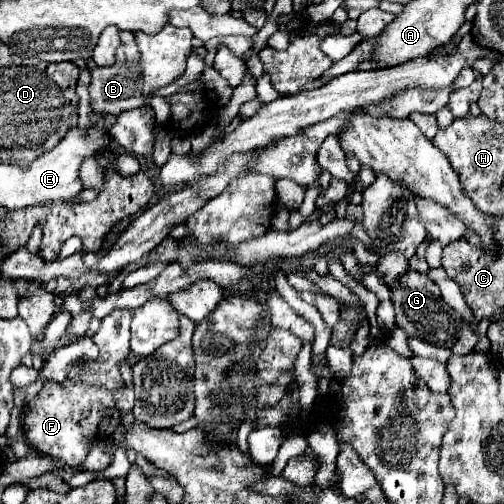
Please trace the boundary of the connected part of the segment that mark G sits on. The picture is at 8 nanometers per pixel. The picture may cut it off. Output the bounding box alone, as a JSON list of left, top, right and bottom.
[392,270,462,350]

